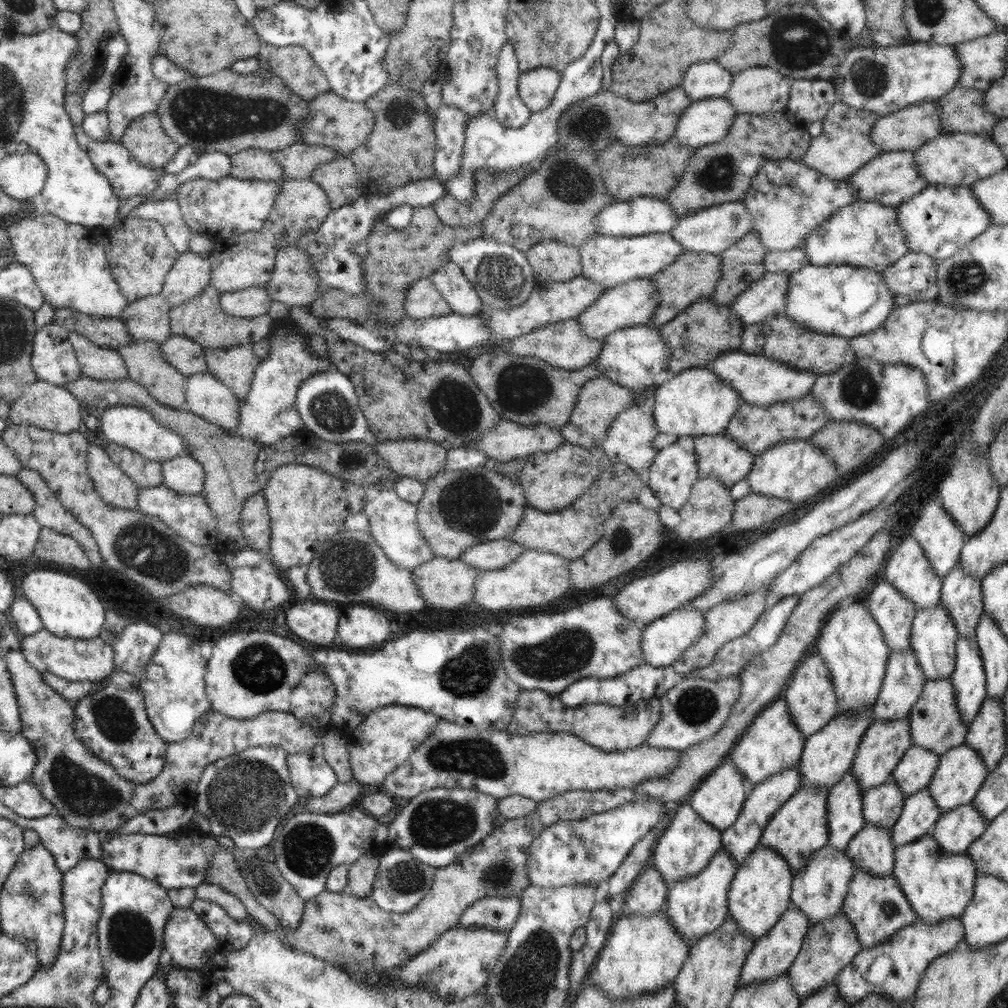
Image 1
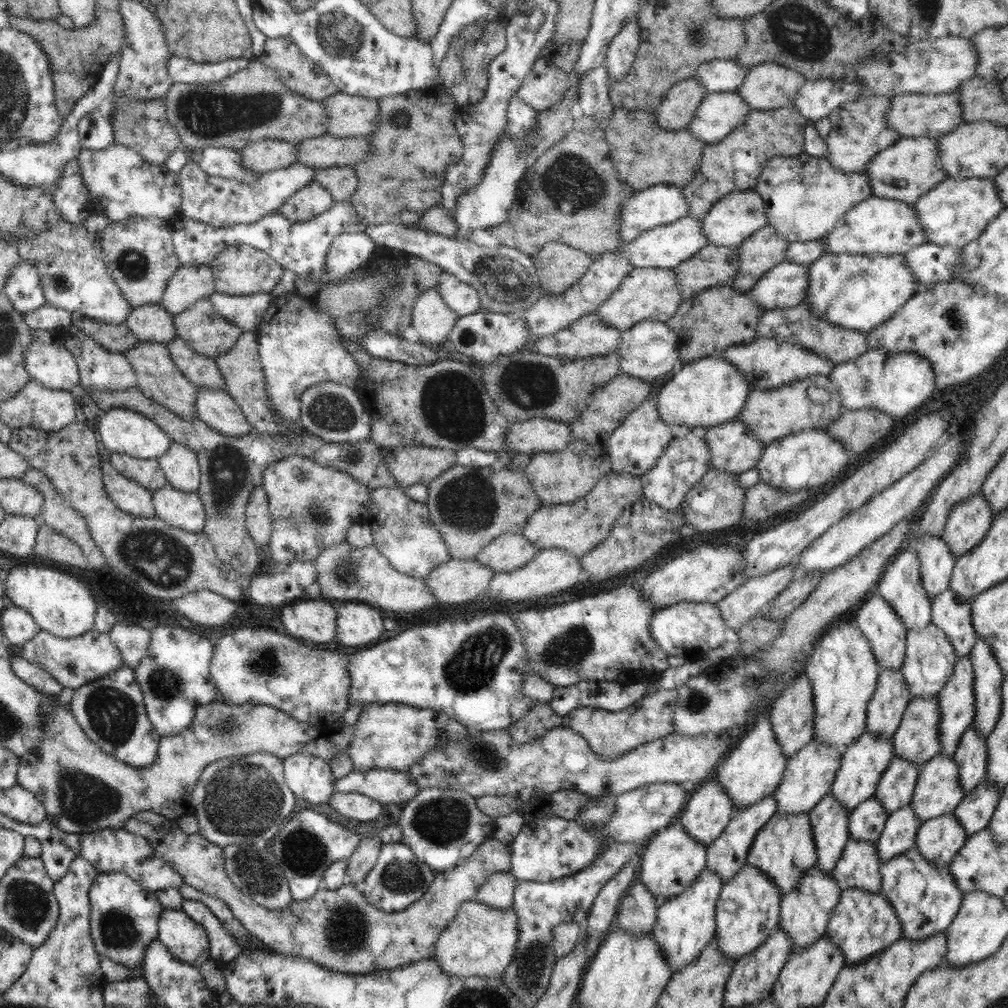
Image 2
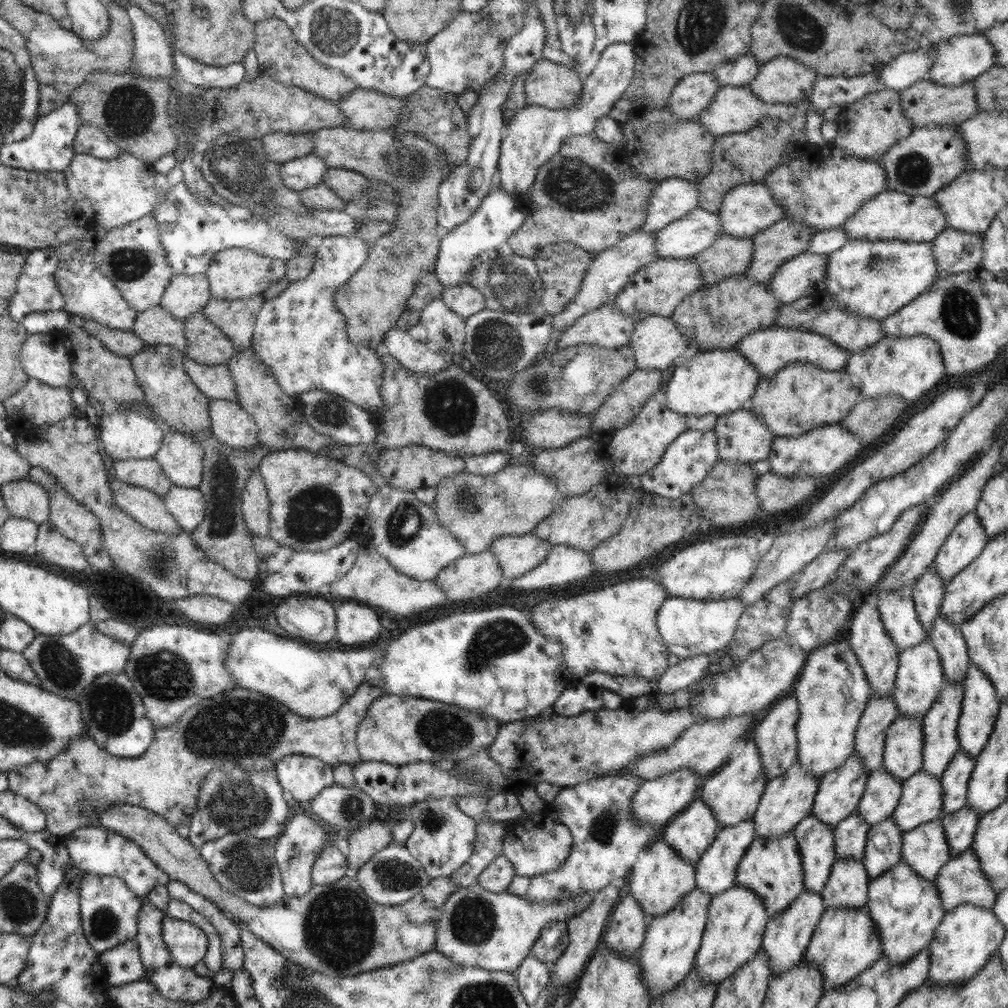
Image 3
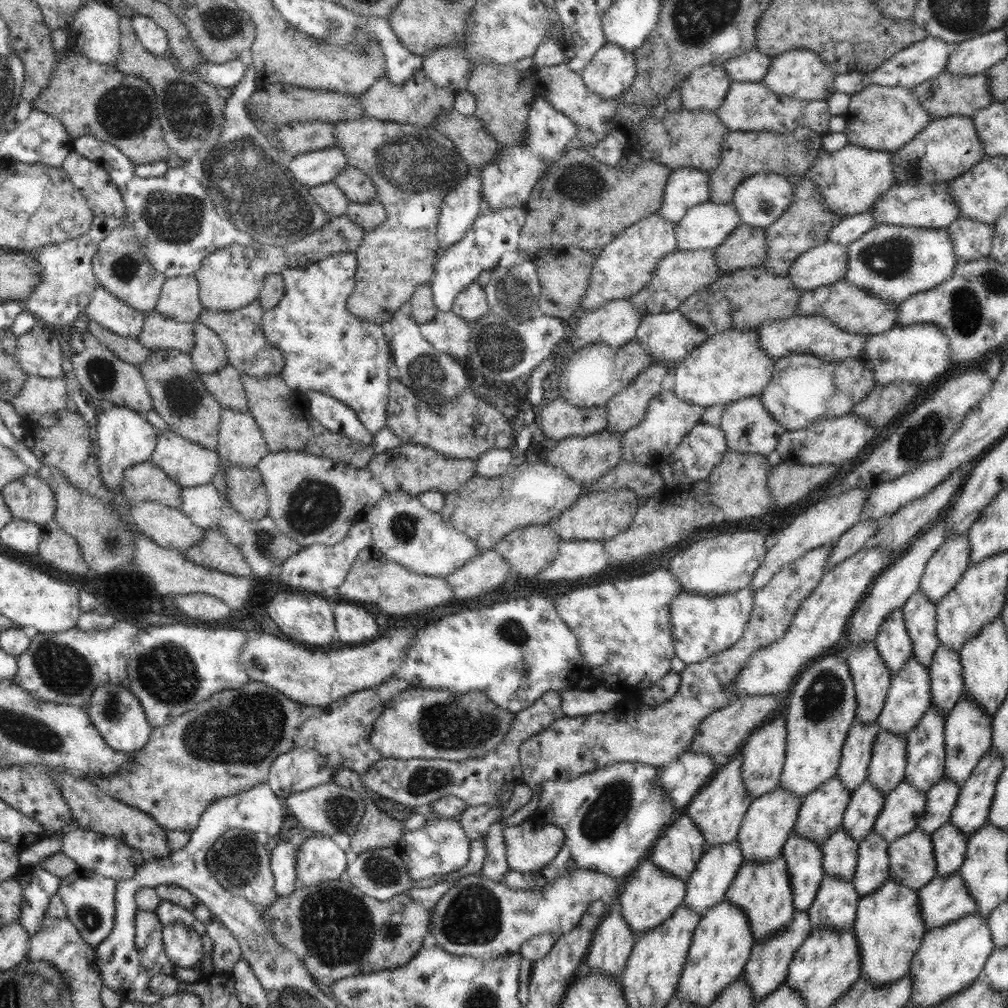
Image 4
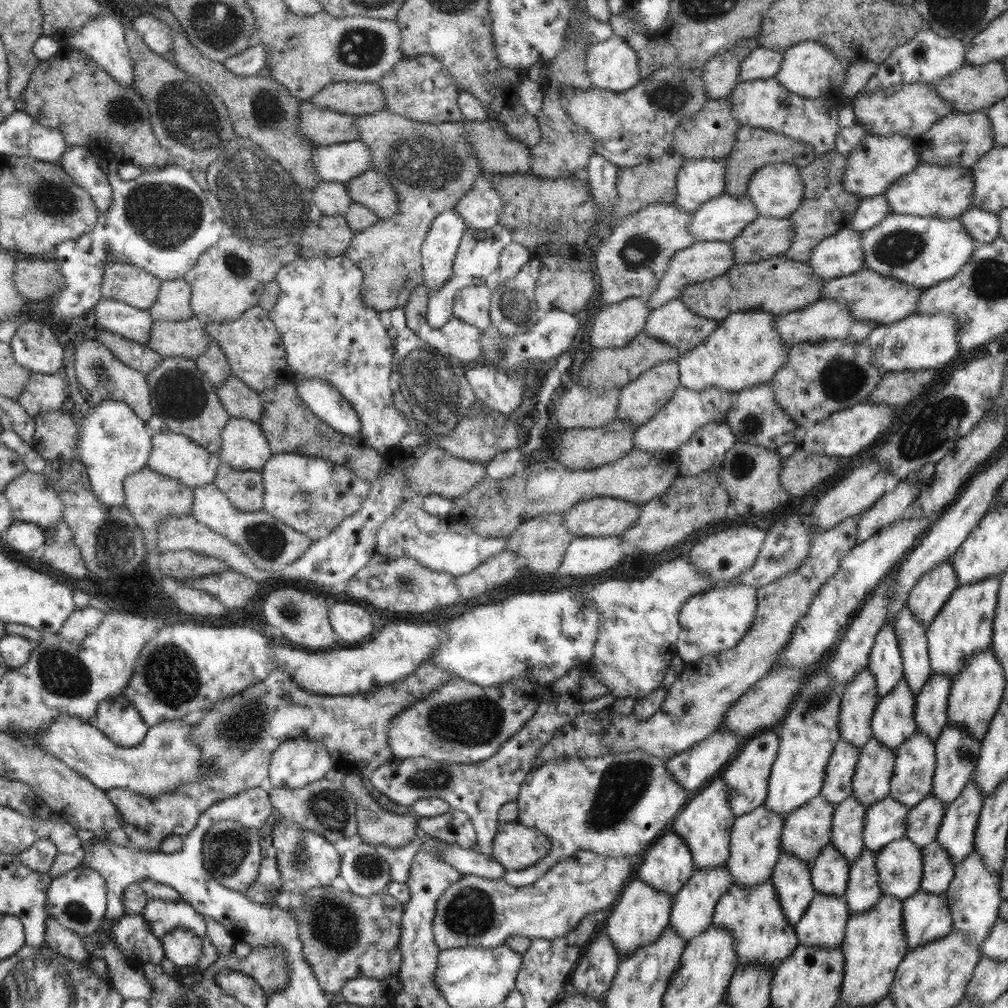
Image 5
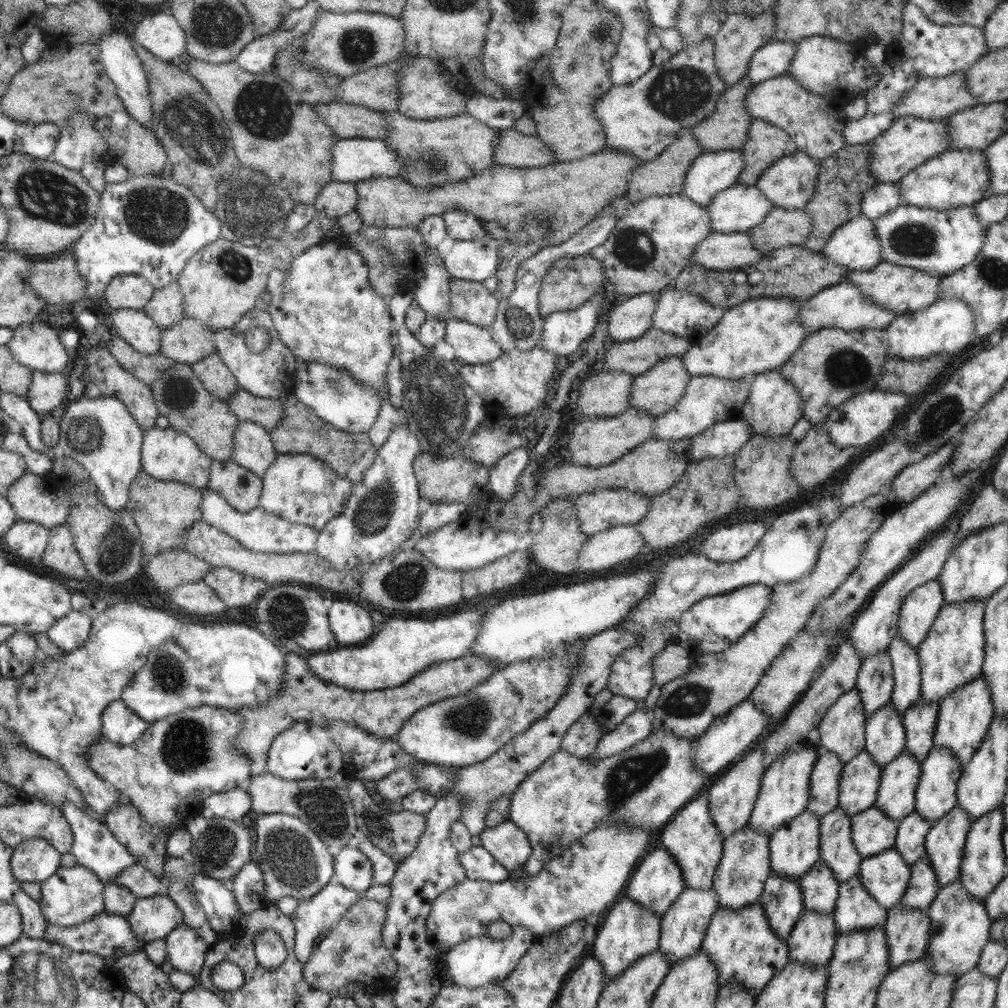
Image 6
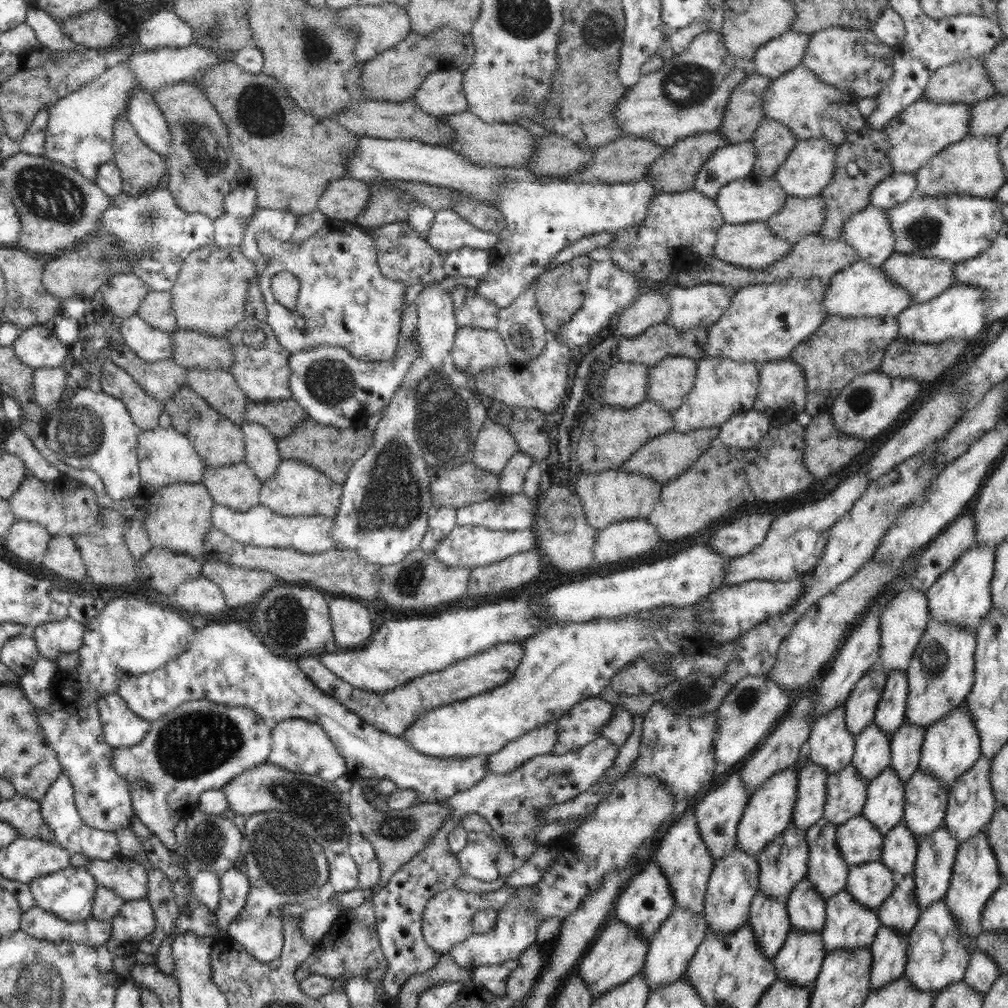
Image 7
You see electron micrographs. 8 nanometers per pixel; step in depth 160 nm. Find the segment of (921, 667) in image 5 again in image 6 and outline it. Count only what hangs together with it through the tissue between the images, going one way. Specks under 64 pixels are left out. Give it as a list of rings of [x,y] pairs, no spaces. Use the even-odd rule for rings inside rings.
[[[897,634],[887,648],[894,672],[894,692],[891,702],[897,712],[914,707],[921,699],[922,669],[917,649],[910,646],[904,636]]]

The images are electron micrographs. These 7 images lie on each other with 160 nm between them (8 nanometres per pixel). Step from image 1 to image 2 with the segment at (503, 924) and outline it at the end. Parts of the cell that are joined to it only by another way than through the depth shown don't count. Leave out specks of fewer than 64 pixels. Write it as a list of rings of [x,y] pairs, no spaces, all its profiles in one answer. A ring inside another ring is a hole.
[[[510,871],[491,874],[478,889],[476,900],[495,909],[512,909],[515,877]]]

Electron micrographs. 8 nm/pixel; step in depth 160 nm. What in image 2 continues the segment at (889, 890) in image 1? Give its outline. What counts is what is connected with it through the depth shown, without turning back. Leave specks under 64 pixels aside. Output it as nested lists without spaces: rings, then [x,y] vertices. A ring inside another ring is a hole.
[[[849,888],[841,891],[840,900],[832,909],[824,935],[841,948],[845,956],[845,964],[852,966],[860,964],[898,941],[902,937],[902,927],[884,892],[864,892],[859,888]]]

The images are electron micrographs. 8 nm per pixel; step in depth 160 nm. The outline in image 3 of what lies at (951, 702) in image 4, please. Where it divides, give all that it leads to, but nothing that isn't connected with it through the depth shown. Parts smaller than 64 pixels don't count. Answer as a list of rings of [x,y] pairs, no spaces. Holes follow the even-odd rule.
[[[938,613],[929,632],[929,640],[935,646],[940,665],[944,669],[946,683],[963,683],[971,664],[970,654],[960,624],[953,624]]]

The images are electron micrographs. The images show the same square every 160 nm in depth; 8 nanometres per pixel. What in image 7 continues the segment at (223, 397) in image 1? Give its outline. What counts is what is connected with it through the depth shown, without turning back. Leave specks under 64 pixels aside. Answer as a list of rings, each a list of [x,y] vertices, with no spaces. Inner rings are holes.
[[[242,423],[241,431],[245,442],[244,463],[263,483],[272,478],[280,467],[282,459],[277,447],[278,438],[267,428],[256,423]]]

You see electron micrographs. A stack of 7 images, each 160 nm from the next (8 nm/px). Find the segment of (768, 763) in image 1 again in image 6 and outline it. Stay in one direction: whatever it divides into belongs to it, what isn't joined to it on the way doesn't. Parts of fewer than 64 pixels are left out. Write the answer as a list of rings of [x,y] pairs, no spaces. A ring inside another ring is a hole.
[[[700,794],[678,811],[662,828],[660,842],[679,864],[687,888],[708,889],[713,886],[713,876],[723,855],[723,836],[716,828],[708,811],[708,794]]]

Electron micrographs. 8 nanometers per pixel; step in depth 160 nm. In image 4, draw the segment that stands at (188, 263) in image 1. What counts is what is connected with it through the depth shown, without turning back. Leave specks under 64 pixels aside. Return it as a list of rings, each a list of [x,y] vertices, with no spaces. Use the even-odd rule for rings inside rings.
[[[195,275],[167,278],[154,308],[173,320],[192,324],[200,317],[203,309]]]

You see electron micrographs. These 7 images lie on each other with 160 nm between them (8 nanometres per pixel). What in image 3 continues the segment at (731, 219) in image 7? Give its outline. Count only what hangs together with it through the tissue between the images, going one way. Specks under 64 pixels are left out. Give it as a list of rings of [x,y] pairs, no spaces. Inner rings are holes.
[[[694,208],[687,216],[655,232],[654,250],[660,259],[692,259],[721,235],[718,214]]]

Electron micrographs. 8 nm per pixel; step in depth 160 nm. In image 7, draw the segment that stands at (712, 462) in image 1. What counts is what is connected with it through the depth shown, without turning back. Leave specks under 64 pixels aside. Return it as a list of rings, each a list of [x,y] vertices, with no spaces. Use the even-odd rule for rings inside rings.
[[[791,358],[771,360],[758,364],[759,387],[752,409],[766,415],[772,427],[796,420],[798,413],[805,410],[807,382],[800,365]]]

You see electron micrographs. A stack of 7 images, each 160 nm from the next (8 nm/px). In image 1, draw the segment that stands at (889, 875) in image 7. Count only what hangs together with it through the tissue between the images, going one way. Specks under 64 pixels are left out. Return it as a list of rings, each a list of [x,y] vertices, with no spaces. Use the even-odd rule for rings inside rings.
[[[969,803],[943,811],[930,833],[944,852],[964,853],[976,838],[982,836],[989,822]]]

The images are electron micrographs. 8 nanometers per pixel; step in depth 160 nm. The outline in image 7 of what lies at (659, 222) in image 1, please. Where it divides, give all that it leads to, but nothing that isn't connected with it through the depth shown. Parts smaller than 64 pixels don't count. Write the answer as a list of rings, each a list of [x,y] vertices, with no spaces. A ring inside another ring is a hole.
[[[751,140],[740,144],[727,144],[716,150],[702,165],[693,189],[714,201],[719,189],[728,182],[751,176],[755,160]]]

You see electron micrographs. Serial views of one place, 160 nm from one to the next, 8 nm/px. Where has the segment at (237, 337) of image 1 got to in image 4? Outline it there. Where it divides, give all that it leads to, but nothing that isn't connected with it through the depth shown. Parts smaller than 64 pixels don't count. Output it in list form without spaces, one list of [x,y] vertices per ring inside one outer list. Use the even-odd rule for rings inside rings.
[[[194,322],[195,343],[189,352],[197,373],[218,372],[229,364],[225,344],[208,326]]]

